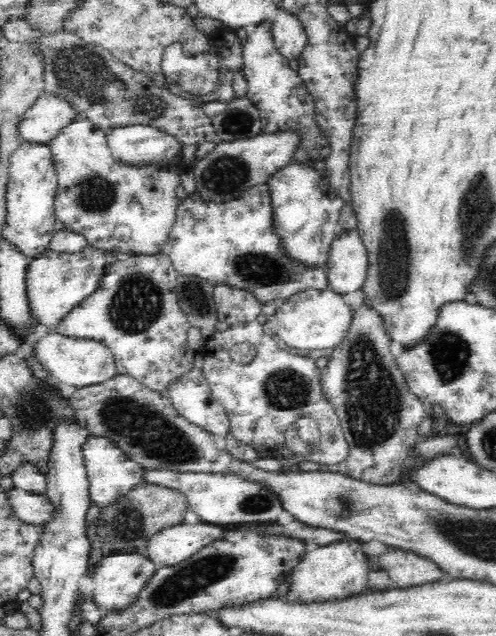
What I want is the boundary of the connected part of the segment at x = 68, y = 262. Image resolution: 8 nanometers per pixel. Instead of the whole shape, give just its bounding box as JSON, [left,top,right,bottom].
[26,244,121,325]

